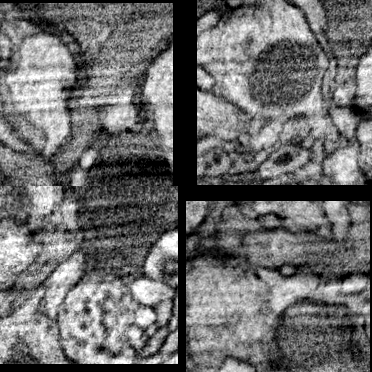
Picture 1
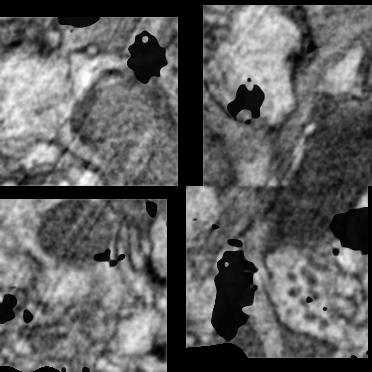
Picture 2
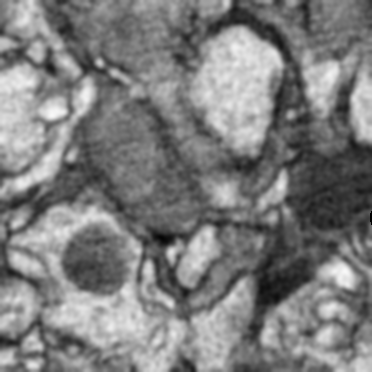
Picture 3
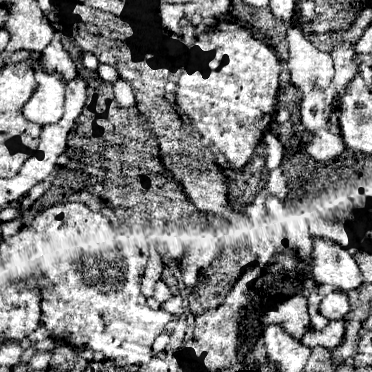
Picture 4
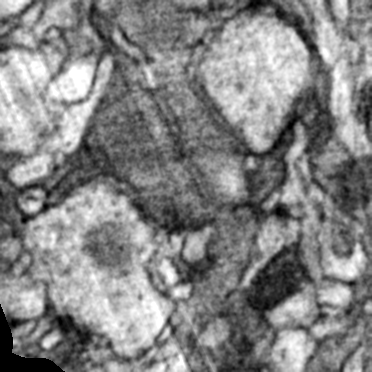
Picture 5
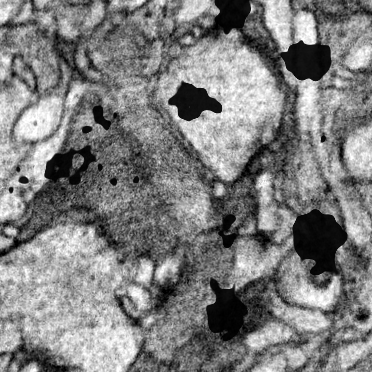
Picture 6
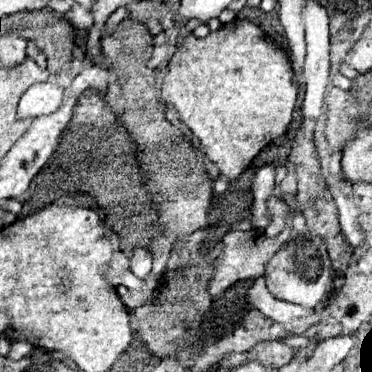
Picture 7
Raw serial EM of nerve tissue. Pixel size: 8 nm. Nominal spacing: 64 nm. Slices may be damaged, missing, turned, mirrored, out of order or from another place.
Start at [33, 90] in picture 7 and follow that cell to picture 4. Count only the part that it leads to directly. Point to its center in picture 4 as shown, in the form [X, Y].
[47, 106]

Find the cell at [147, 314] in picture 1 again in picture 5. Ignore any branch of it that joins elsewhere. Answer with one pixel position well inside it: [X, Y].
[339, 295]

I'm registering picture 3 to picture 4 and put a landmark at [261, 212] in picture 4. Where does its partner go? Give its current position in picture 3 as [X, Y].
[266, 207]

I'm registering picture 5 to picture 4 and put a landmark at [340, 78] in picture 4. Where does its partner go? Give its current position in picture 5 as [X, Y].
[370, 67]

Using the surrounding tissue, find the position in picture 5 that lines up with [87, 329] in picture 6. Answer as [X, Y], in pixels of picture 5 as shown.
[113, 299]

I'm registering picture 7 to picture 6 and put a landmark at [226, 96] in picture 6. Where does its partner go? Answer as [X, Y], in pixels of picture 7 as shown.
[241, 89]

